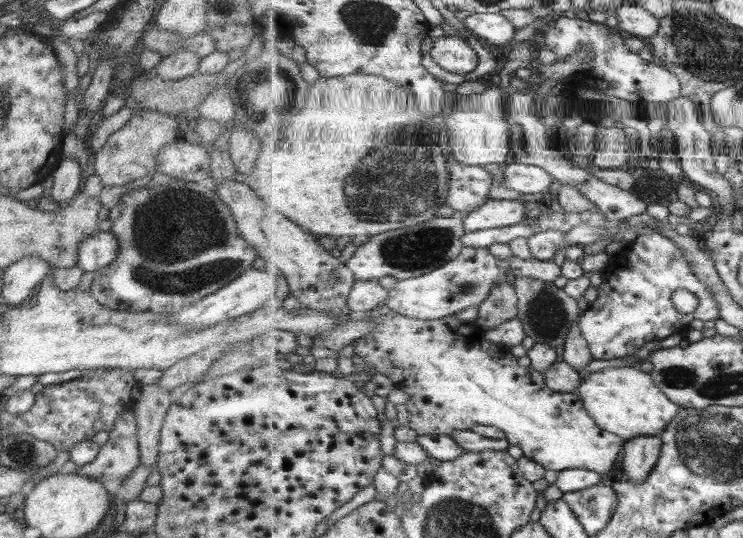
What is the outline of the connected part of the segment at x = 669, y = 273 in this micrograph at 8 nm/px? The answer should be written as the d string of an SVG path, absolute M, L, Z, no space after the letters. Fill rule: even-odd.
M663 233L639 236L630 256L627 265L610 262L603 270L597 299L580 319L580 327L589 343L592 358L597 360L633 356L649 342L687 330L693 320L707 322L720 317L712 292L695 277L683 251ZM679 289L688 290L698 298L700 305L697 309L683 313L678 311L672 296Z

